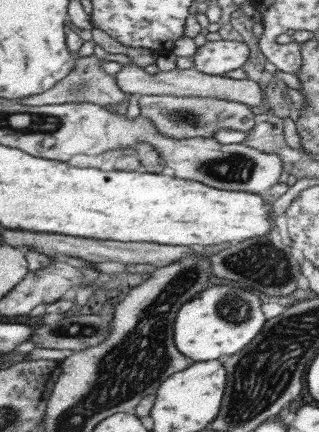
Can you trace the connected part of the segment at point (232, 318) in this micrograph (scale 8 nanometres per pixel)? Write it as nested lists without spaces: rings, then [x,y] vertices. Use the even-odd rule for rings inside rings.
[[[211,285],[206,289],[194,295],[190,300],[184,302],[175,314],[174,320],[174,343],[180,354],[188,356],[196,362],[200,360],[216,360],[223,359],[232,354],[236,354],[242,350],[260,332],[265,321],[265,316],[260,308],[260,300],[258,296],[240,290],[240,288],[232,288],[227,285]]]

